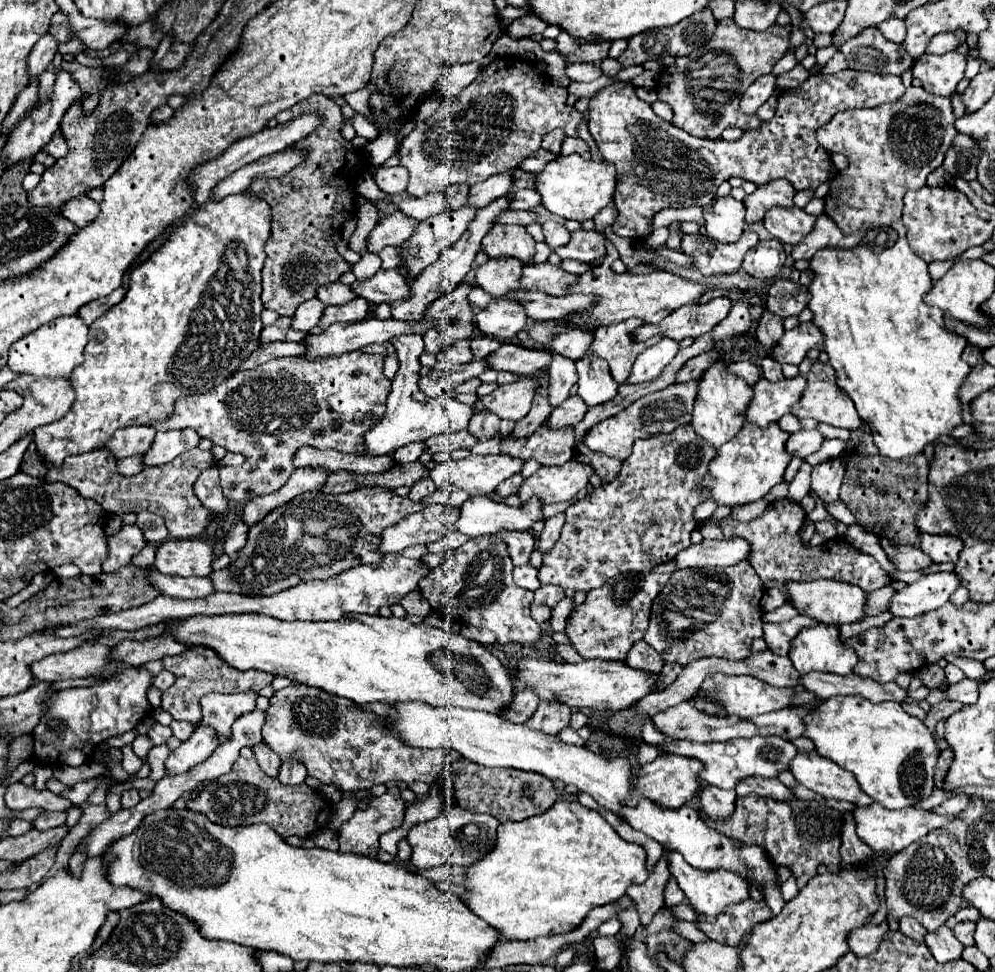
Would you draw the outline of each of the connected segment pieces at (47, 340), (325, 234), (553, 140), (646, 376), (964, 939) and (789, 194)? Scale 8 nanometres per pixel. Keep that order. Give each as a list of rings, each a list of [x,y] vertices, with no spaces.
[[[79,315],[59,317],[43,327],[31,331],[9,349],[9,367],[19,375],[45,375],[45,377],[69,377],[71,371],[83,361],[83,349],[87,345],[89,327],[79,319]]]
[[[315,93],[291,109],[281,111],[277,121],[291,121],[303,115],[303,111],[317,111],[325,119],[319,129],[299,141],[299,147],[309,151],[305,163],[279,179],[257,179],[249,187],[255,195],[263,197],[273,211],[271,237],[265,245],[267,259],[263,265],[261,301],[265,309],[277,311],[283,317],[291,317],[303,301],[315,297],[321,285],[339,281],[341,273],[351,269],[351,263],[347,263],[335,247],[341,239],[341,225],[355,213],[357,179],[365,167],[363,153],[341,137],[343,115],[331,97]]]
[[[555,129],[555,131],[551,131],[551,133],[547,133],[547,135],[543,135],[543,143],[541,143],[541,147],[543,149],[547,149],[547,151],[551,151],[553,155],[559,155],[559,149],[561,149],[561,141],[563,141],[563,131],[561,129]]]
[[[661,339],[659,343],[651,345],[649,349],[645,349],[637,359],[635,365],[631,369],[631,375],[627,377],[627,383],[645,383],[655,379],[663,367],[677,355],[679,343],[671,341],[671,339]]]
[[[963,921],[963,923],[957,923],[955,929],[953,929],[955,937],[963,943],[963,947],[971,947],[975,945],[973,941],[973,933],[975,933],[975,921]]]
[[[777,179],[775,183],[757,187],[755,193],[745,195],[743,199],[743,205],[747,209],[745,221],[747,223],[761,221],[765,211],[769,211],[771,207],[791,207],[793,195],[795,195],[795,189],[791,187],[791,183],[787,183],[787,179]]]

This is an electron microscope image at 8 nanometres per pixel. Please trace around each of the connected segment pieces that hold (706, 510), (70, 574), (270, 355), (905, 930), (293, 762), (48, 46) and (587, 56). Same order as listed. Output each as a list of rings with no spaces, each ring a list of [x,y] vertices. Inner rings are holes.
[[[709,499],[703,501],[703,503],[699,503],[699,507],[695,507],[695,521],[703,523],[705,519],[709,519],[713,515],[715,509],[717,509],[717,505],[713,501],[709,501]]]
[[[65,564],[53,569],[54,574],[60,578],[73,578],[81,574],[80,569],[73,564]]]
[[[275,341],[275,343],[267,343],[267,345],[259,345],[259,349],[255,349],[251,353],[251,357],[247,361],[243,361],[243,367],[239,367],[239,371],[245,369],[255,369],[257,365],[263,365],[271,359],[281,359],[281,357],[295,357],[301,355],[303,343],[289,343],[289,341]]]
[[[903,917],[903,919],[899,919],[899,929],[901,929],[903,935],[913,937],[915,941],[923,941],[923,937],[925,937],[925,933],[927,933],[927,929],[921,927],[913,917]]]
[[[287,759],[281,763],[277,777],[285,785],[299,785],[305,781],[307,769],[303,767],[303,763],[299,763],[299,759]]]
[[[45,35],[43,39],[39,39],[39,43],[35,43],[29,55],[29,77],[41,75],[47,69],[47,65],[53,61],[57,49],[59,49],[59,41],[53,35]]]
[[[565,31],[557,37],[557,51],[571,63],[593,63],[603,61],[609,53],[609,41],[577,41]]]

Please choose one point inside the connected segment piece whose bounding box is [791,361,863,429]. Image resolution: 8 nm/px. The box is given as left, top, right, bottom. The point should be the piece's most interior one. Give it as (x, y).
(821, 400)

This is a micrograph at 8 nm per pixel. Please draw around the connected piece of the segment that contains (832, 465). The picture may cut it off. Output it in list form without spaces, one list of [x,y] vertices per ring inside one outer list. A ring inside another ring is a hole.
[[[839,459],[815,465],[811,471],[811,491],[825,503],[833,503],[839,499],[843,475],[845,465]]]

